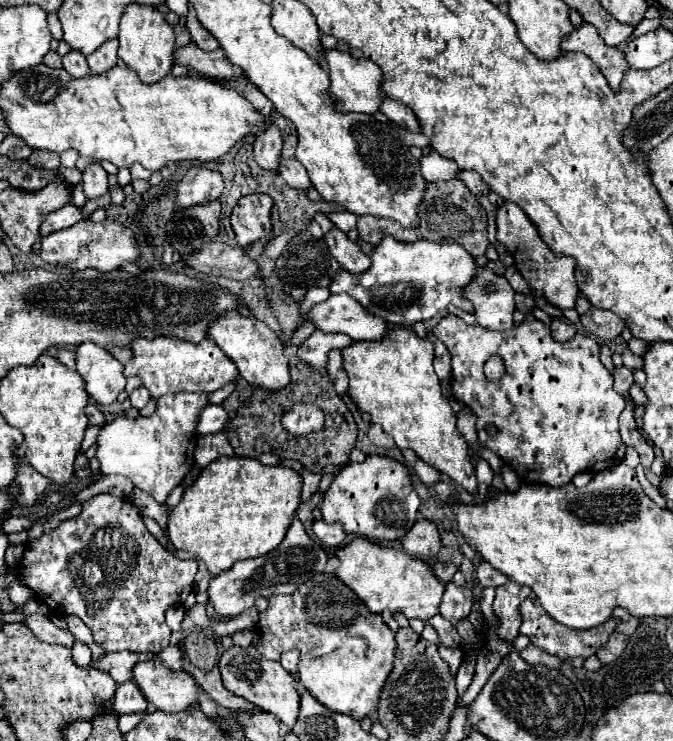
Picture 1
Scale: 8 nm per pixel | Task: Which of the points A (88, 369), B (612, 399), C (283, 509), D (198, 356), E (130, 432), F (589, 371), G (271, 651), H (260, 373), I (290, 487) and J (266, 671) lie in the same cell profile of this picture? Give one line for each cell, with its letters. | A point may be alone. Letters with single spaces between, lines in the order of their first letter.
A
B F
C I
D
E
G
H
J

